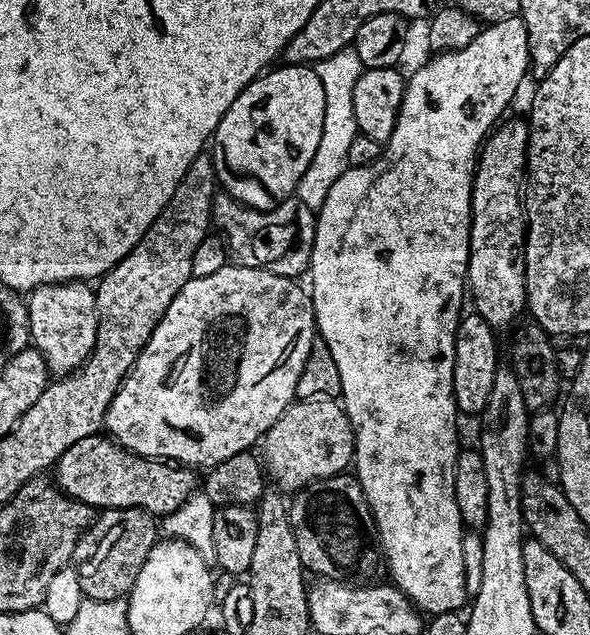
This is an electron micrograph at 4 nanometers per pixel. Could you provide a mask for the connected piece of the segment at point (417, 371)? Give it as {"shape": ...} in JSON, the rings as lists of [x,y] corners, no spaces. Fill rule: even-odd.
{"shape":[[[518,16],[488,23],[484,28],[478,29],[475,40],[471,40],[467,48],[437,52],[432,57],[430,62],[423,63],[413,75],[411,73],[408,75],[395,132],[391,132],[389,141],[384,143],[381,158],[372,162],[370,166],[354,166],[345,170],[343,176],[335,180],[331,192],[327,192],[327,200],[323,200],[323,208],[317,214],[315,244],[307,271],[308,277],[313,277],[311,297],[315,330],[327,344],[327,348],[331,348],[331,357],[339,367],[341,381],[339,401],[345,407],[345,414],[349,417],[353,429],[355,477],[363,488],[365,499],[373,513],[373,525],[379,535],[384,565],[386,567],[389,565],[389,574],[393,577],[390,578],[392,585],[399,587],[418,610],[429,616],[452,610],[460,611],[467,602],[461,543],[463,523],[459,516],[459,508],[455,504],[455,460],[459,453],[459,445],[457,446],[459,411],[453,395],[455,332],[463,317],[461,297],[464,299],[467,294],[466,274],[469,269],[469,225],[473,215],[471,208],[473,176],[477,173],[477,160],[485,139],[502,121],[501,113],[512,104],[525,74],[527,78],[530,73],[525,21]]]}

